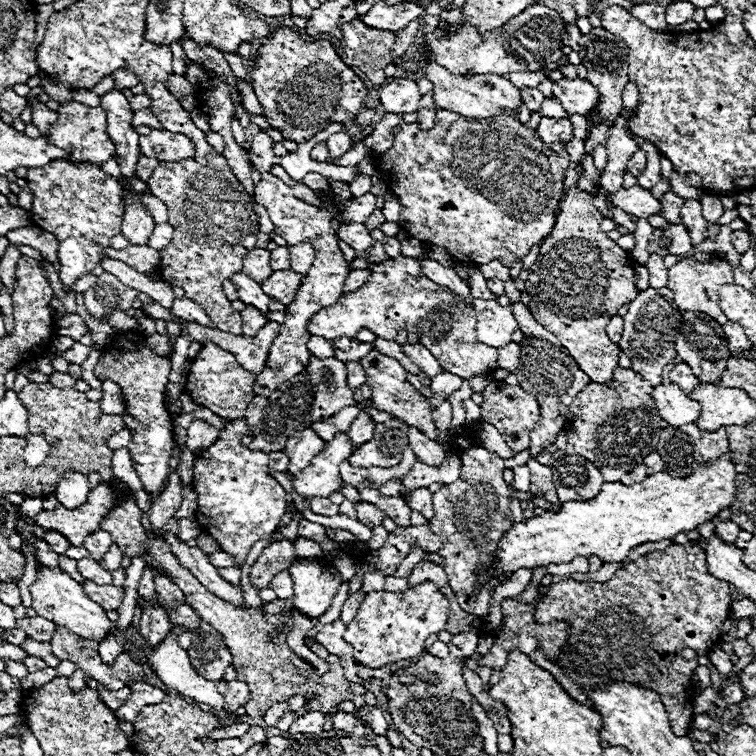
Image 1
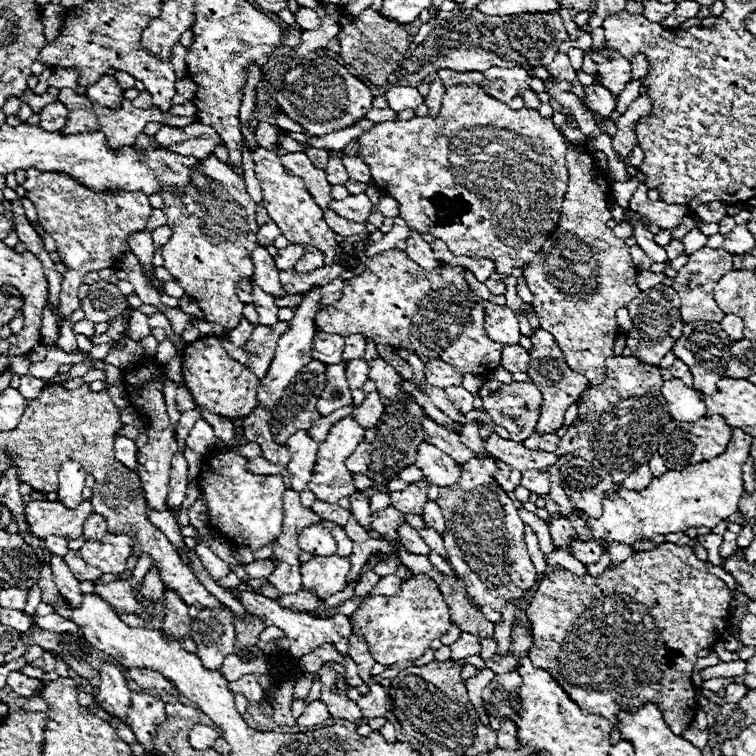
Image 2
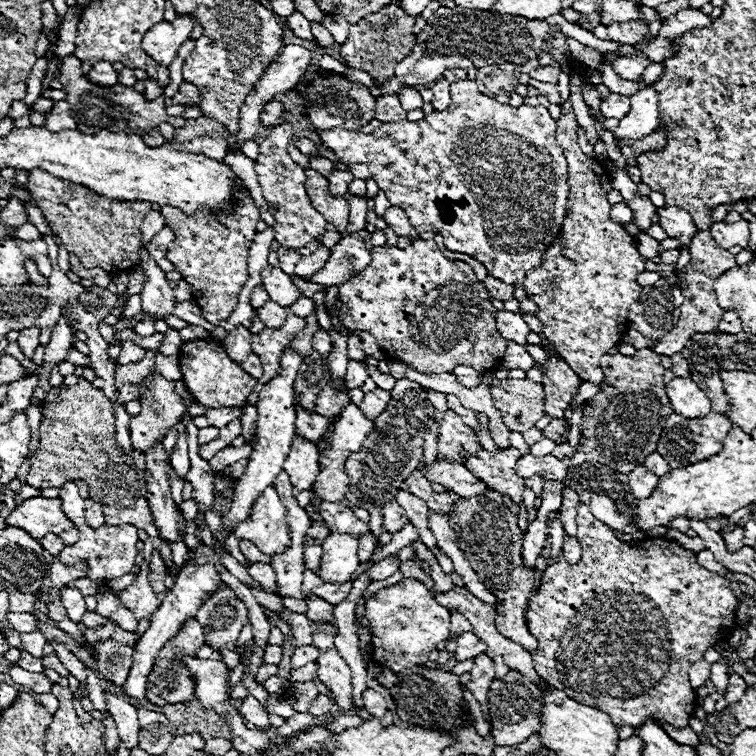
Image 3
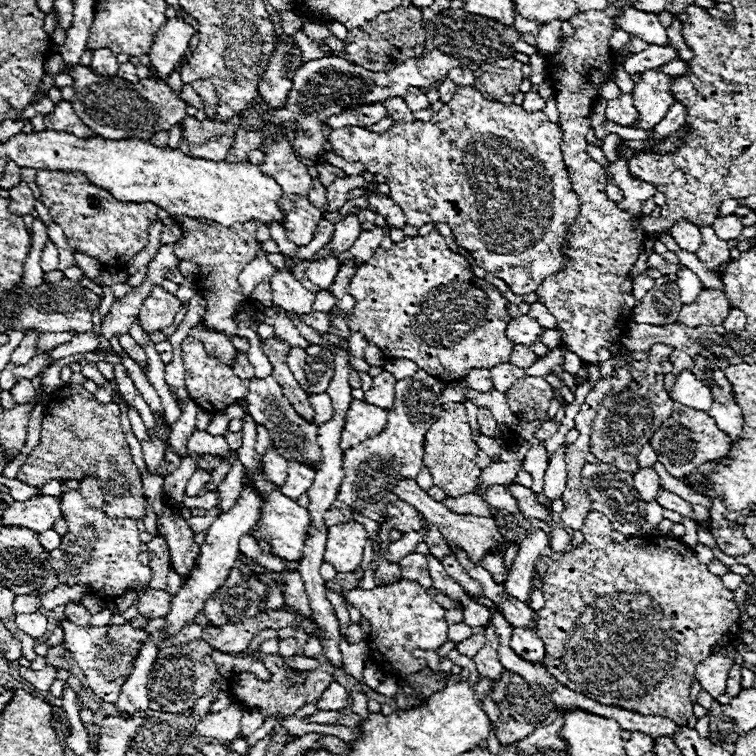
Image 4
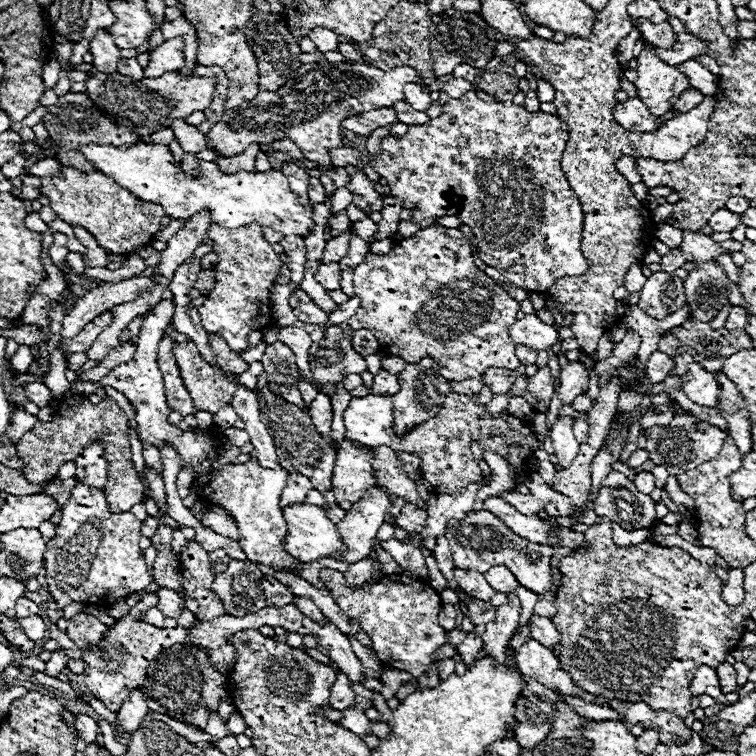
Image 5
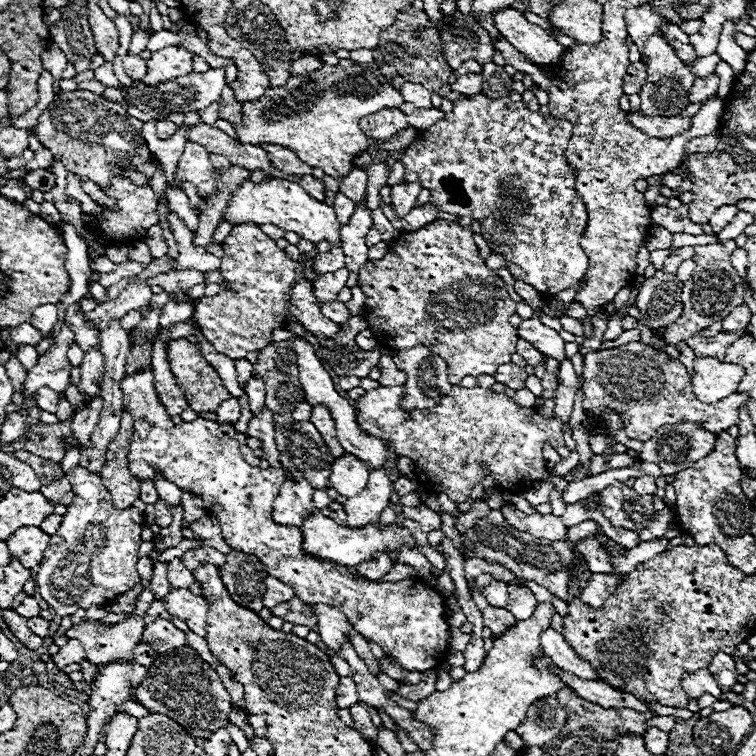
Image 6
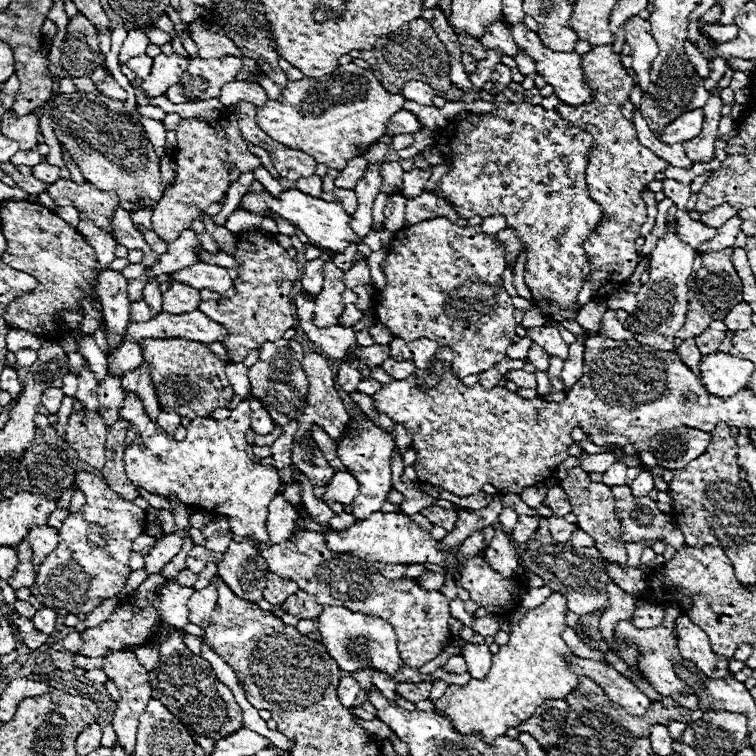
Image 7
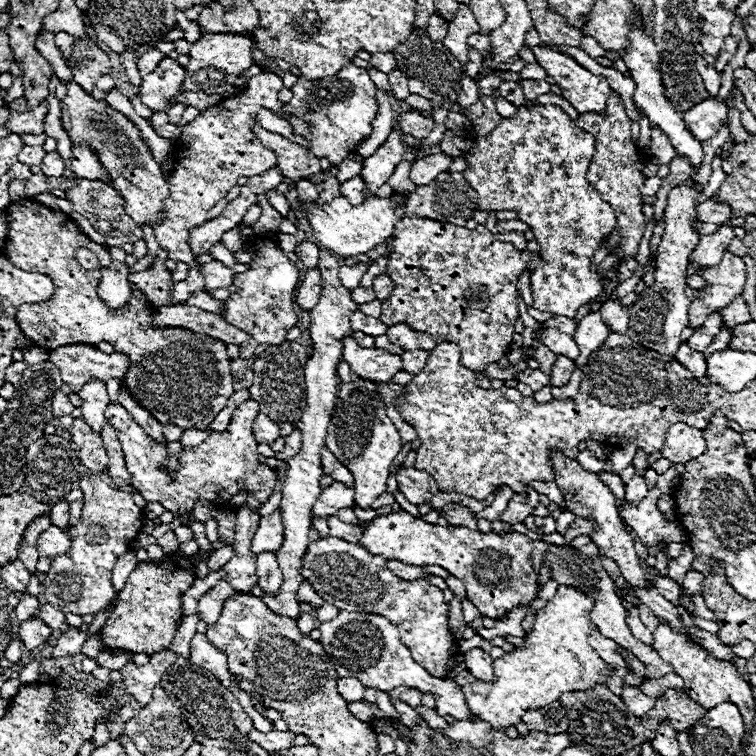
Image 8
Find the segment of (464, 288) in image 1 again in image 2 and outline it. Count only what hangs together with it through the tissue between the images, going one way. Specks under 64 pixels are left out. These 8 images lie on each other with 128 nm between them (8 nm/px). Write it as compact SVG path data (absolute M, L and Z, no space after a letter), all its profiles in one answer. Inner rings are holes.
M410 228L410 236L408 236L408 240L406 240L406 246L408 246L408 248L406 248L406 254L408 254L414 262L420 262L422 268L434 270L434 268L438 266L438 260L436 260L436 256L434 256L430 244L424 242L422 236L420 236L416 230L412 230L412 228Z

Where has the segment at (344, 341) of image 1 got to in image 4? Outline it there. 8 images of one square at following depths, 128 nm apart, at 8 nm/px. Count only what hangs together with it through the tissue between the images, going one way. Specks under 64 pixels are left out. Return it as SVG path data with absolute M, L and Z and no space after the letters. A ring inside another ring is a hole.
M352 334L348 338L348 344L350 344L350 354L356 356L356 358L364 358L364 348L370 344L364 334Z

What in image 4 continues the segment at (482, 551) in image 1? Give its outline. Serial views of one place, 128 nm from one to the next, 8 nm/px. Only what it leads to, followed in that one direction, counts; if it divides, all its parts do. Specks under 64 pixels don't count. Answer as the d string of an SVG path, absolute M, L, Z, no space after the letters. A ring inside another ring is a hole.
M490 554L490 556L486 556L484 558L484 562L482 562L482 566L486 568L486 570L490 570L492 572L492 578L498 582L498 584L504 584L504 574L502 574L502 564L504 564L504 556L502 554ZM512 628L512 638L510 638L510 648L526 662L542 664L546 648L544 642L540 640L538 634L526 628Z

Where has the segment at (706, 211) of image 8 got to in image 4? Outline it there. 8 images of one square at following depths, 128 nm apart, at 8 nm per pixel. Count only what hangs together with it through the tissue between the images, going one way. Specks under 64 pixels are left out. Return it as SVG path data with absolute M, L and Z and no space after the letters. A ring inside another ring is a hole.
M730 214L730 216L718 216L716 222L712 222L712 228L714 228L714 232L716 232L718 238L722 238L722 240L734 240L734 238L738 238L738 234L742 232L744 226L742 226L742 222L740 222L738 216Z

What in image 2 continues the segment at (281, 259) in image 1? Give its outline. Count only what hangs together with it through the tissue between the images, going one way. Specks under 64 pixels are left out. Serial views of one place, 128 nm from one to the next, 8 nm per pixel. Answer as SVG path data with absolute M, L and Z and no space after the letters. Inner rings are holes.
M288 244L286 248L280 248L278 254L274 256L274 262L278 266L278 270L294 270L294 264L298 262L300 256L304 256L304 246L292 246Z

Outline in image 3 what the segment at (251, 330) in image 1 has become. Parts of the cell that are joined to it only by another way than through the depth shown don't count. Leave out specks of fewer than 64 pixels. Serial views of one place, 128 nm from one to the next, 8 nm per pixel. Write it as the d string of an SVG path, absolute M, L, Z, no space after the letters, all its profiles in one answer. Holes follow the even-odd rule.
M238 326L236 330L232 330L226 340L222 342L226 354L232 358L232 362L236 362L238 366L244 362L244 358L252 352L250 348L250 332L244 326Z

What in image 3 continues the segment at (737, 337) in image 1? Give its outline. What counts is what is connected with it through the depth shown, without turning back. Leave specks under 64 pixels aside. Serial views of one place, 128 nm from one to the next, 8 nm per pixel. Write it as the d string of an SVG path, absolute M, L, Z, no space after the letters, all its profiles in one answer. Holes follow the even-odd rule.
M728 310L728 312L724 314L724 318L720 320L718 330L720 330L720 332L726 332L726 334L738 334L738 332L742 332L742 322L740 322L738 314L732 312L732 310Z

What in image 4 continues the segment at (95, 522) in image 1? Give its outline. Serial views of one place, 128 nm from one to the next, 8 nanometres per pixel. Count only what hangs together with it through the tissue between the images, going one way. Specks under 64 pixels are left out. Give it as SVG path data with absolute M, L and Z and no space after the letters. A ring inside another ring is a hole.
M36 496L26 502L12 502L8 510L4 510L2 526L18 526L28 528L38 534L52 528L56 518L60 518L60 498L56 496Z

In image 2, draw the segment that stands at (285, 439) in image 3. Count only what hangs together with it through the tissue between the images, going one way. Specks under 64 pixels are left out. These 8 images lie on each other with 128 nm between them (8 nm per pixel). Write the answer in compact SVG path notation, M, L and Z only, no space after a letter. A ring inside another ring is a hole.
M316 286L316 288L306 292L304 302L296 308L296 316L290 320L290 328L278 340L276 354L274 354L274 360L270 364L270 370L268 370L266 378L260 380L258 404L264 406L270 414L276 412L276 406L280 404L280 398L282 398L286 386L292 382L292 378L300 372L302 366L306 366L312 360L310 352L312 352L312 338L316 334L316 330L314 330L314 316L318 314L318 306L320 306L320 286Z

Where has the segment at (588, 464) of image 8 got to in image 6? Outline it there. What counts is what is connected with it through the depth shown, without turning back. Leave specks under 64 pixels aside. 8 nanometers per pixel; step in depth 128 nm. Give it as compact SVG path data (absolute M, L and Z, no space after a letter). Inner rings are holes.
M612 454L606 462L606 468L624 468L624 466L632 466L636 458L628 456L628 454Z

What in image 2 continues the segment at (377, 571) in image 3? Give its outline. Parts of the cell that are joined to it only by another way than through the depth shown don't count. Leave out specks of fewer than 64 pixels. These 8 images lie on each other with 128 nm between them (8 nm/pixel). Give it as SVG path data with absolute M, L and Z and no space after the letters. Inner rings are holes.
M368 570L362 578L360 578L360 582L356 584L356 592L354 592L354 596L358 598L358 596L364 596L364 594L368 594L370 590L372 590L372 586L380 580L382 576L378 576L376 572L372 572L372 570Z

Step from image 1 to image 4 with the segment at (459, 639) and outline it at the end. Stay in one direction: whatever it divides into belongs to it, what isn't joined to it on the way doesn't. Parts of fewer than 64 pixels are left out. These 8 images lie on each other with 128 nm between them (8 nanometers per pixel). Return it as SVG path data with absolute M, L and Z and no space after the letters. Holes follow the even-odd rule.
M472 634L470 638L466 638L466 640L458 642L458 644L456 644L456 650L458 650L460 654L468 656L468 658L474 658L474 656L476 656L476 652L484 646L484 642L486 642L484 634Z

